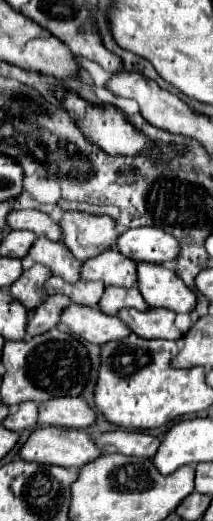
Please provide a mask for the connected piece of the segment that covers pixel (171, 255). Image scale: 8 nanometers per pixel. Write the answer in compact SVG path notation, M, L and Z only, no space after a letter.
M140 226L128 228L116 240L116 250L136 262L166 262L174 260L178 254L178 242L174 236L166 234L160 228Z

